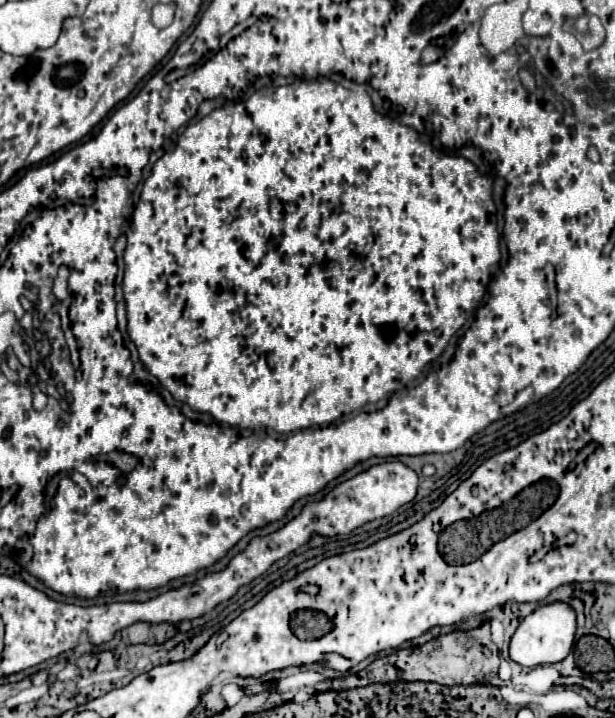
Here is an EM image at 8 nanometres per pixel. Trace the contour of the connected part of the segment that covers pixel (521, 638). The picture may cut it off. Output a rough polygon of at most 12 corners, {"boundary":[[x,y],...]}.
{"boundary":[[553,602],[529,614],[509,645],[525,668],[565,660],[576,613]]}

